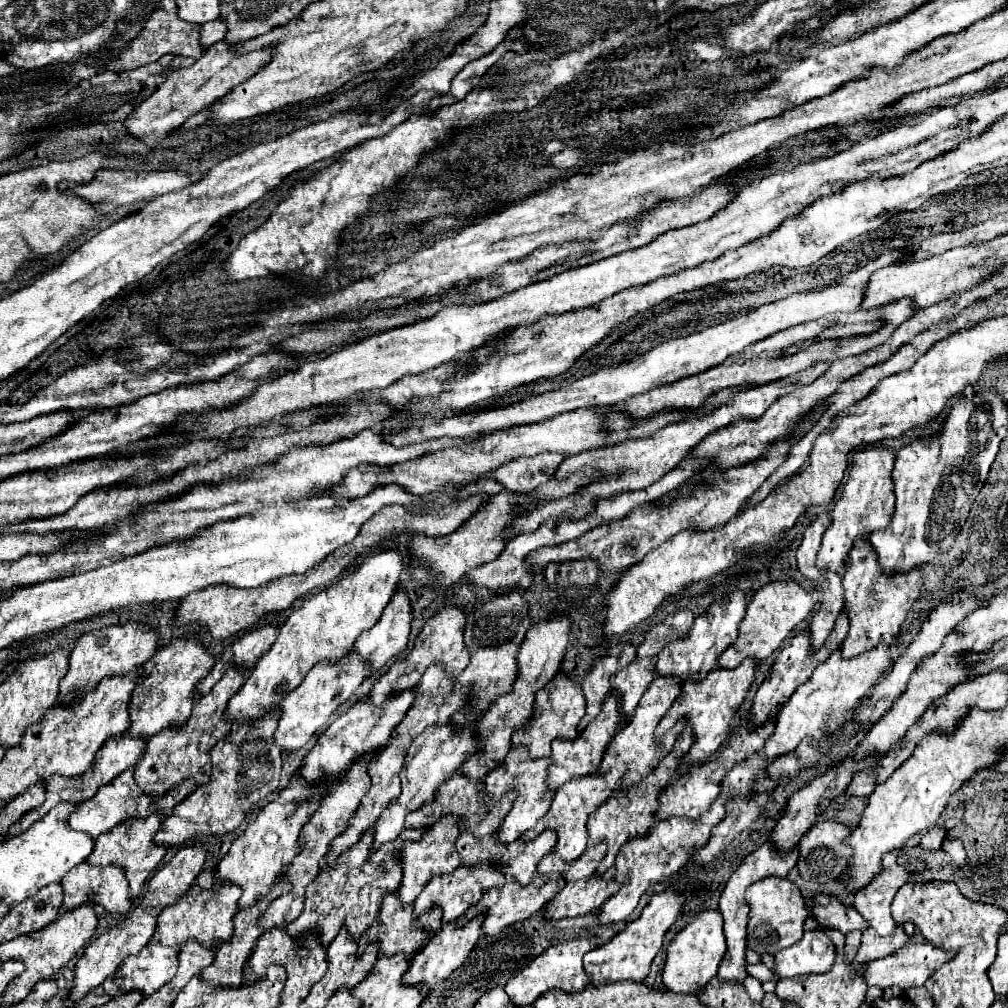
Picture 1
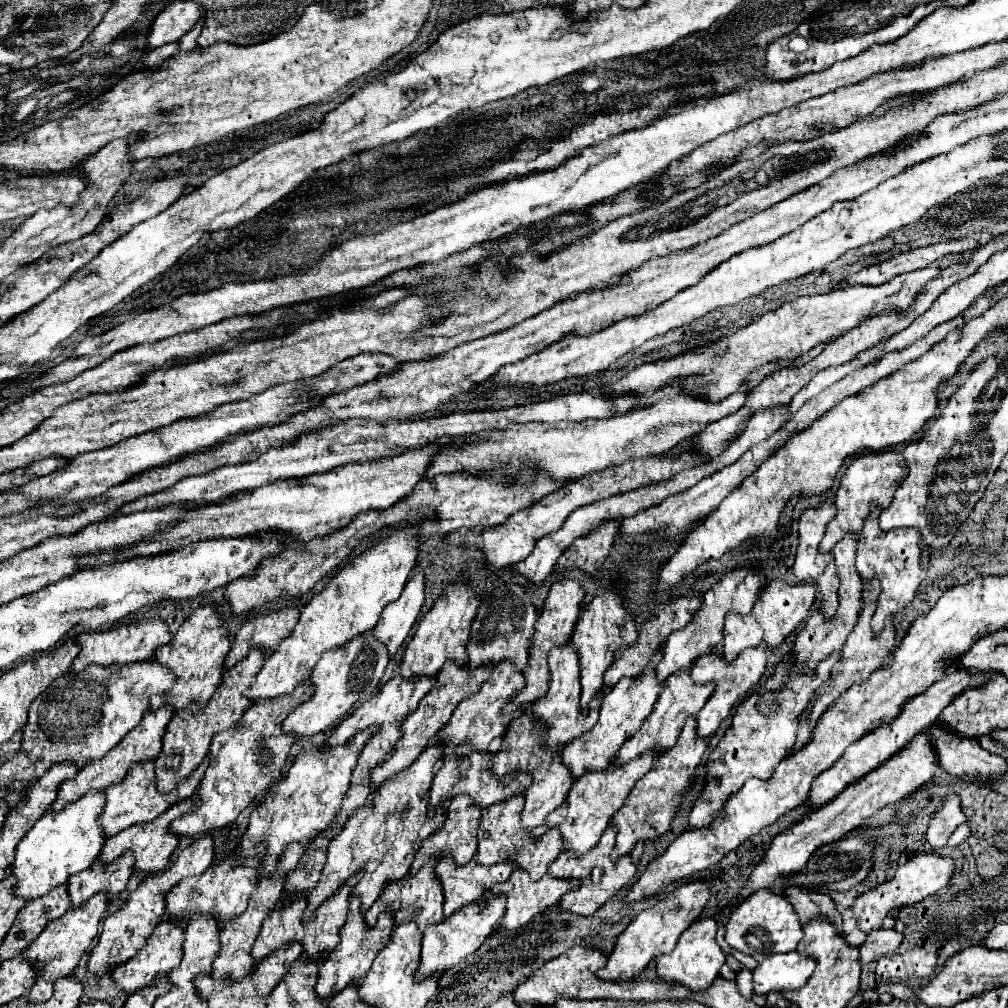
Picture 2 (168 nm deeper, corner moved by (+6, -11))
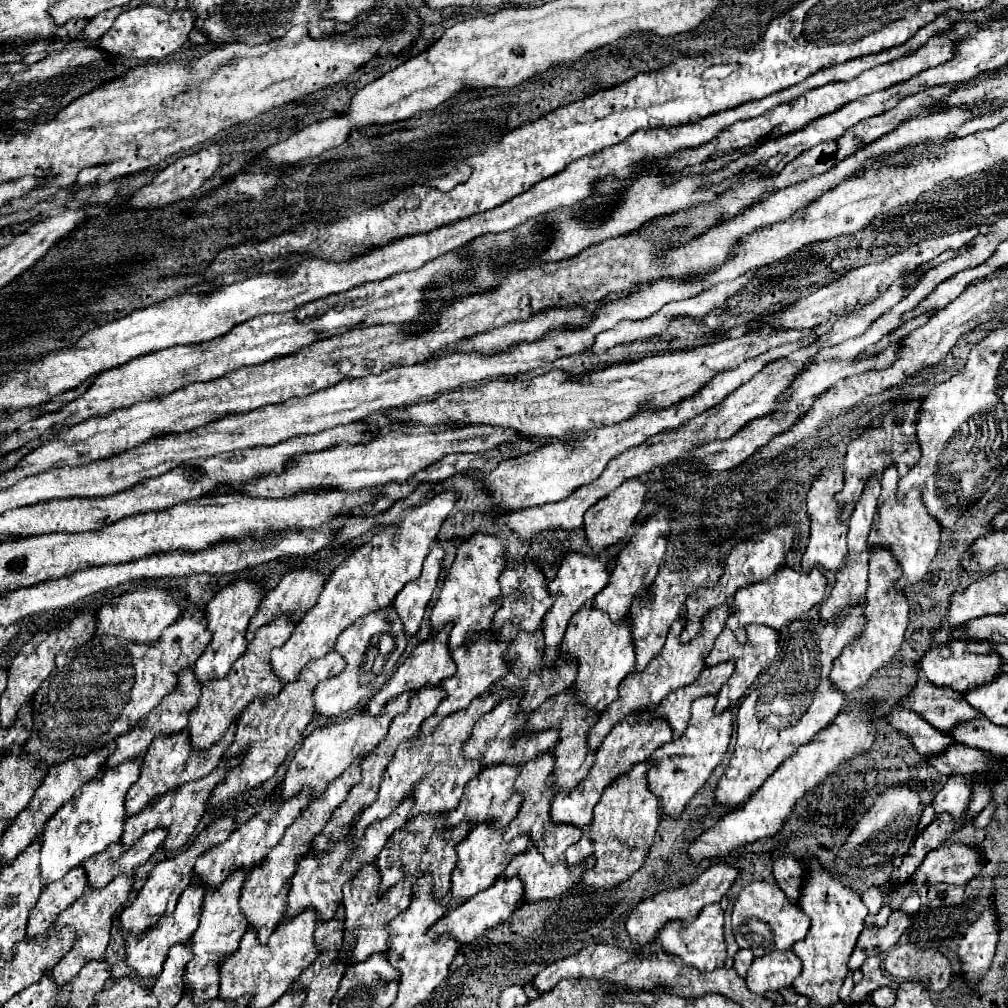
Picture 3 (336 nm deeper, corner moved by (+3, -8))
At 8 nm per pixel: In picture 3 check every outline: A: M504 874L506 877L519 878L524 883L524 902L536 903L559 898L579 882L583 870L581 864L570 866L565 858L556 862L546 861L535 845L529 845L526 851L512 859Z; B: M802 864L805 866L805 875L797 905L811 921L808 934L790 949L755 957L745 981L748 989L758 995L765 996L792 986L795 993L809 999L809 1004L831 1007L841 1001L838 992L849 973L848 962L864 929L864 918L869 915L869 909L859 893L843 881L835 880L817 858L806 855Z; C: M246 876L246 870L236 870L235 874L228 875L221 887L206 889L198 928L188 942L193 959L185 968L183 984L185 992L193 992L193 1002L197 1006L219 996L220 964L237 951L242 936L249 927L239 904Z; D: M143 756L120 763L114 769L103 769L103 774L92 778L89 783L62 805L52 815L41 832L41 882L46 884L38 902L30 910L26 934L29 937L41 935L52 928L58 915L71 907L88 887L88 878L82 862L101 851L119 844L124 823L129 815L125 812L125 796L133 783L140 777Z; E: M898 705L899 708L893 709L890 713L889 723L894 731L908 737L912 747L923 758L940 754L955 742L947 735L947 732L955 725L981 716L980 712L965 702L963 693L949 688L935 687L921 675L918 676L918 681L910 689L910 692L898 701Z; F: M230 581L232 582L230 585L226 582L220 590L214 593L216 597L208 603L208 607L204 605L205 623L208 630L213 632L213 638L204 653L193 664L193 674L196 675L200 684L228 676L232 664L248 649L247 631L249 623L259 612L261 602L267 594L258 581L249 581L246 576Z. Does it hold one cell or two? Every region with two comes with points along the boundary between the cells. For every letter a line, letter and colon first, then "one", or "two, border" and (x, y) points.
A: one
B: two, border (792, 948), (791, 950), (801, 963), (801, 971), (791, 982), (791, 985)
C: one
D: two, border (80, 865), (71, 868), (61, 878), (46, 884)
E: two, border (899, 707), (909, 708), (935, 728), (946, 732)
F: one

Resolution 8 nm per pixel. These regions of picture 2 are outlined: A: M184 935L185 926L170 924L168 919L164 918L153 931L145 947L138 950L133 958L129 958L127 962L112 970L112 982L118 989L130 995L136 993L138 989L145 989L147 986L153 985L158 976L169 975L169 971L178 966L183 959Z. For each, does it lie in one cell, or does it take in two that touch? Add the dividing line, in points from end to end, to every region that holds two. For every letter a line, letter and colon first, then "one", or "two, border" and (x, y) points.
A: one

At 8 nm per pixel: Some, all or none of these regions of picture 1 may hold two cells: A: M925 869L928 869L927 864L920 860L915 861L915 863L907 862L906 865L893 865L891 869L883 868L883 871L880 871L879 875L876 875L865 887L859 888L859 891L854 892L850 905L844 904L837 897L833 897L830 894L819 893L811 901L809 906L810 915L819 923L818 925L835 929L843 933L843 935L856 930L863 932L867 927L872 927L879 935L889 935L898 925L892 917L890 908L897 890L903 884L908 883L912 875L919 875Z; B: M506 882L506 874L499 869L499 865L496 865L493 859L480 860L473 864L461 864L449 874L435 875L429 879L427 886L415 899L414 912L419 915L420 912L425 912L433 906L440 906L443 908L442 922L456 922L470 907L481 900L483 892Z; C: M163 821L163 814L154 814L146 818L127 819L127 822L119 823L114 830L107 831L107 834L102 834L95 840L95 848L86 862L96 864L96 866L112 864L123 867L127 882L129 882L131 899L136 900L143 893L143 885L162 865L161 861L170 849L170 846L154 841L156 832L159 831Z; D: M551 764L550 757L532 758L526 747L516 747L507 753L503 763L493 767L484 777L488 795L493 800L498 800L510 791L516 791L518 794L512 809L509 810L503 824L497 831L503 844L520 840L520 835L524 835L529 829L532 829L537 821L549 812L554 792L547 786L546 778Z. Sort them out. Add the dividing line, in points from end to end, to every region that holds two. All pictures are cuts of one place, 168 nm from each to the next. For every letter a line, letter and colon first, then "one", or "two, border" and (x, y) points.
A: two, border (850, 905), (861, 915), (868, 926)
B: one
C: one
D: one

